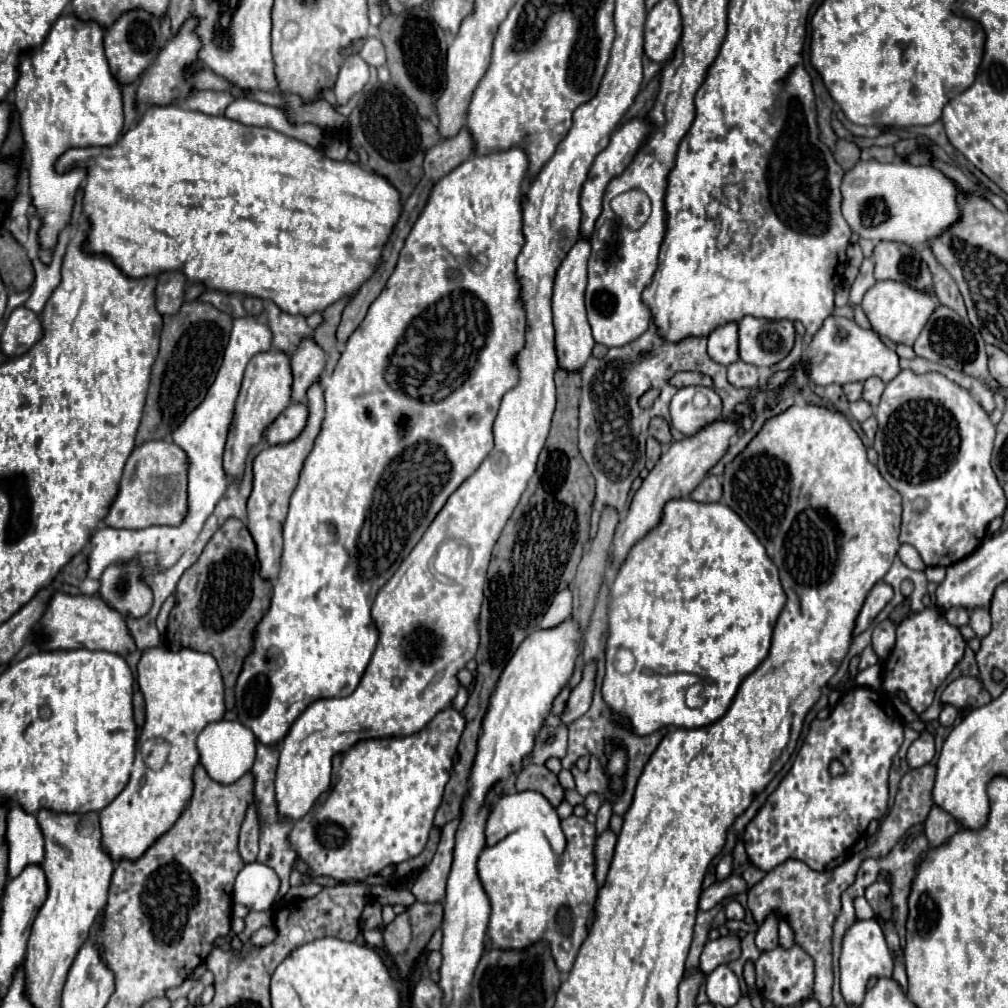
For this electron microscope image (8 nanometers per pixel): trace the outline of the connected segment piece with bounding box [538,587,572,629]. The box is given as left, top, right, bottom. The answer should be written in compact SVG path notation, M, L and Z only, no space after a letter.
M566 587L564 591L560 591L554 597L550 609L546 611L546 615L544 615L544 619L542 619L542 623L538 627L542 627L542 629L554 627L554 625L562 623L564 619L568 619L570 613L572 613L572 591Z

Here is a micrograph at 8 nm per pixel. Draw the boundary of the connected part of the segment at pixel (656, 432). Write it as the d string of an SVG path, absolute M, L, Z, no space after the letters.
M654 417L654 419L650 421L648 433L650 433L654 439L658 439L662 445L668 445L668 443L670 443L670 427L668 427L668 423L666 423L662 417Z

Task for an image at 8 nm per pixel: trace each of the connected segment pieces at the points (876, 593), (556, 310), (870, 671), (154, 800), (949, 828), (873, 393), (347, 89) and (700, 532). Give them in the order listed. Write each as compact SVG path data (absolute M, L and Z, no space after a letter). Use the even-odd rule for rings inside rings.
M880 581L878 585L872 587L872 591L868 593L868 597L866 597L866 601L864 601L858 617L856 617L854 631L852 631L854 637L860 635L862 631L866 631L870 627L870 623L874 621L874 617L884 609L884 605L892 599L892 595L894 595L892 593L892 587L886 585L884 581Z
M580 237L574 247L568 251L560 267L556 269L554 277L554 291L552 291L552 315L554 315L554 331L556 331L556 353L558 365L566 371L578 371L592 355L594 339L592 329L586 319L584 309L584 291L586 291L586 263L590 257L590 241Z
M872 665L856 675L856 685L860 687L870 687L870 689L880 689L882 687L882 669L878 665Z
M162 647L148 649L138 663L138 685L146 701L146 723L138 739L130 781L122 793L100 811L102 843L114 861L138 859L176 823L194 789L192 773L200 759L196 739L208 723L220 721L226 713L222 675L210 653L192 649L170 651ZM152 747L154 751L166 751L166 759L158 767L150 759Z
M934 805L924 821L924 827L926 827L926 837L930 841L930 847L938 847L958 831L958 821L950 813Z
M870 377L870 379L864 381L864 395L862 395L862 397L864 397L872 407L876 407L876 405L880 403L882 391L884 391L884 381L880 381L878 377Z
M360 55L346 57L340 65L340 73L338 73L338 79L334 85L336 101L340 105L344 105L354 93L362 91L362 87L368 83L368 79L370 79L368 63Z
M672 499L664 507L664 517L662 523L652 529L642 541L638 541L626 561L622 563L614 583L612 583L612 607L608 613L608 641L606 641L606 677L602 683L602 697L604 701L612 707L614 713L628 717L632 731L638 735L650 735L658 731L660 727L674 725L674 727L686 727L686 729L696 729L696 727L706 727L714 721L718 721L730 707L732 697L736 695L740 683L744 681L746 675L750 675L768 655L770 649L770 639L772 639L772 629L776 625L776 619L786 603L786 593L780 585L778 579L778 569L766 555L764 545L758 541L758 537L748 529L748 525L724 503L698 503L692 499ZM694 683L704 685L704 697L706 703L702 709L690 709L684 703L686 689Z

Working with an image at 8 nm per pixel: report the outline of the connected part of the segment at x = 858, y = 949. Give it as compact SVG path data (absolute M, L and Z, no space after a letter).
M866 919L866 921L854 921L844 935L842 943L842 955L840 955L840 989L846 999L846 1003L860 1005L864 999L866 983L872 977L892 977L892 955L886 945L882 927L878 919Z

